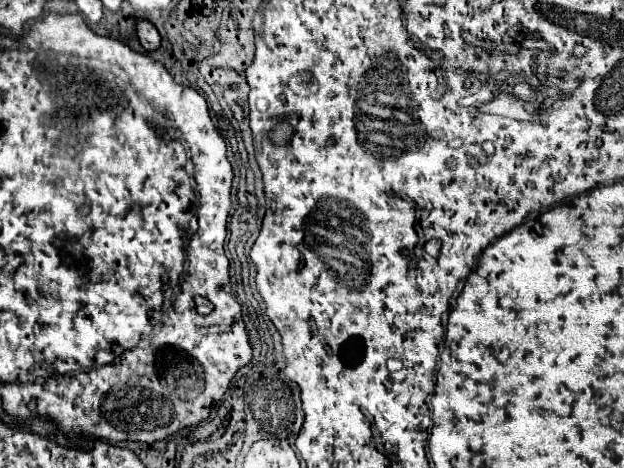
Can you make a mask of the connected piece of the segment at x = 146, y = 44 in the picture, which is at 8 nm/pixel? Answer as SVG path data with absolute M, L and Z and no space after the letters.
M137 20L135 22L135 28L137 28L137 38L141 42L141 46L145 50L155 50L159 48L161 44L161 36L157 32L157 28L149 22L149 20Z

